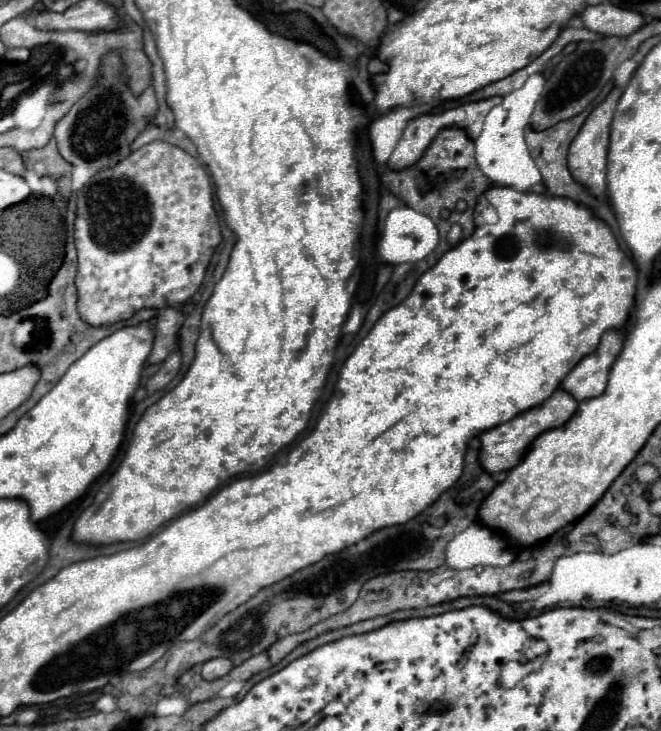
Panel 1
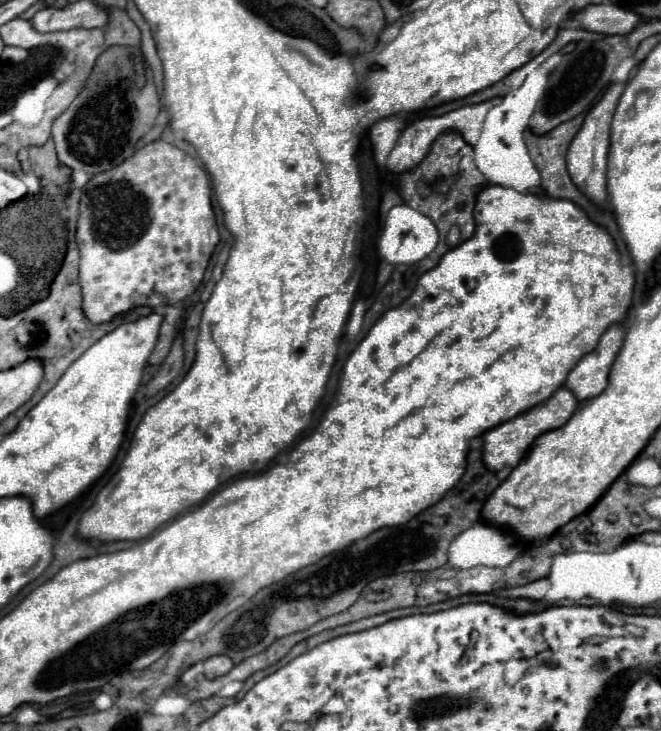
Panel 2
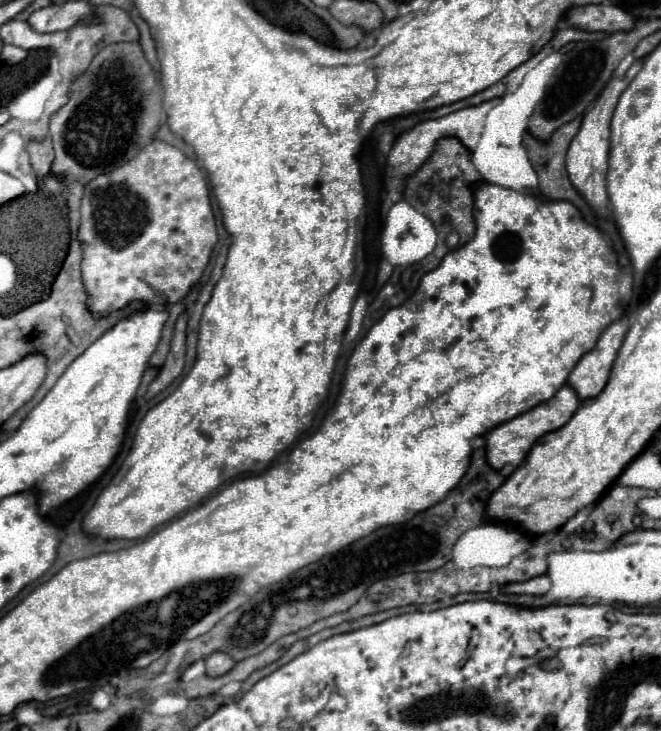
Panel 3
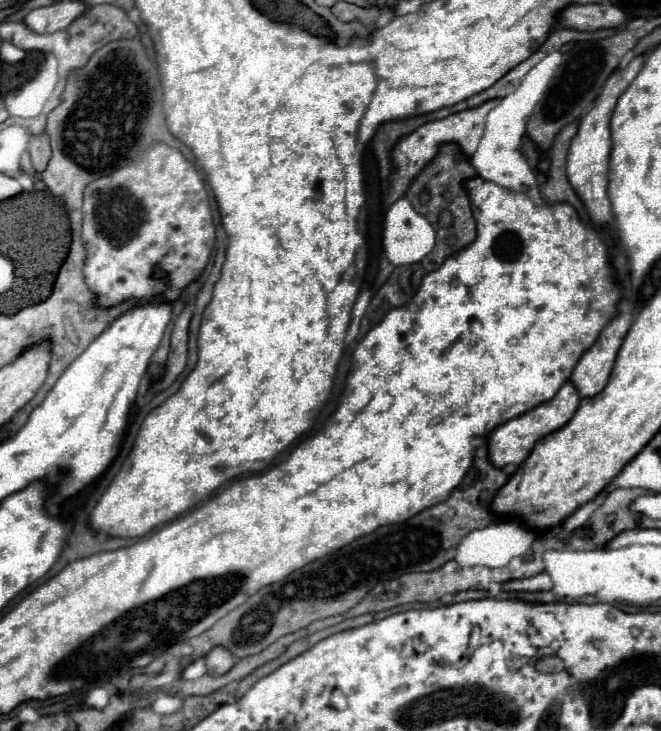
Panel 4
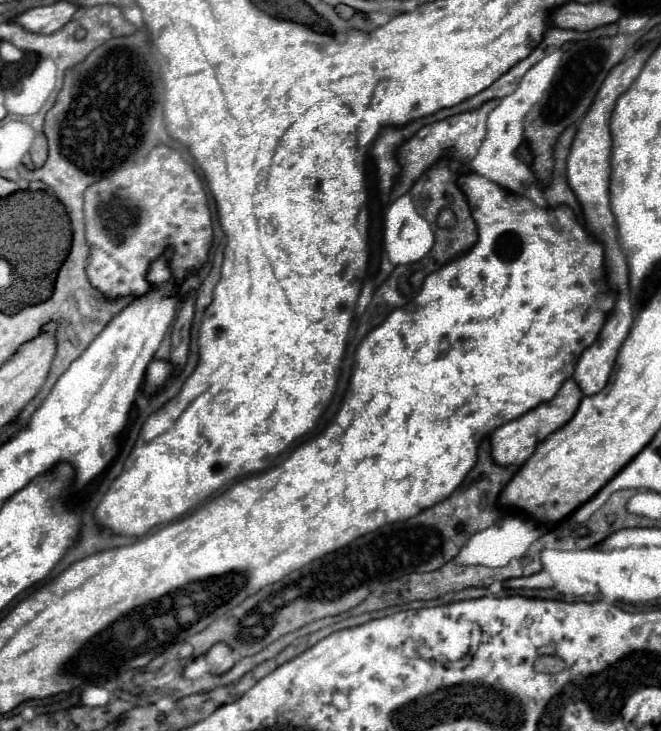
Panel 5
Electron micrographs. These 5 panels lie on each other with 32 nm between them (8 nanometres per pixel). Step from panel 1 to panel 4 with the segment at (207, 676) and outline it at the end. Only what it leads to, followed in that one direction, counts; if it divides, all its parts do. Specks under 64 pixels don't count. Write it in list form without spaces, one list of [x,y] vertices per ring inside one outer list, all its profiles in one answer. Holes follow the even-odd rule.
[[[224,646],[212,648],[204,658],[208,664],[208,674],[212,674],[212,676],[222,676],[236,664],[236,656],[232,652],[228,652]]]

